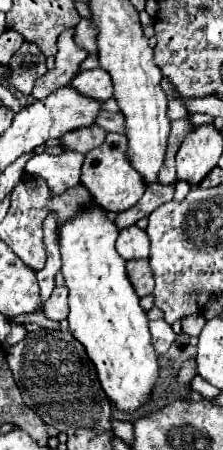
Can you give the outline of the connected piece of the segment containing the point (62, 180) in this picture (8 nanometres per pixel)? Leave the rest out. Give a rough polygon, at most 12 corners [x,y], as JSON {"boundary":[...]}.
{"boundary":[[40,153],[26,173],[58,195],[80,183],[84,155]]}

